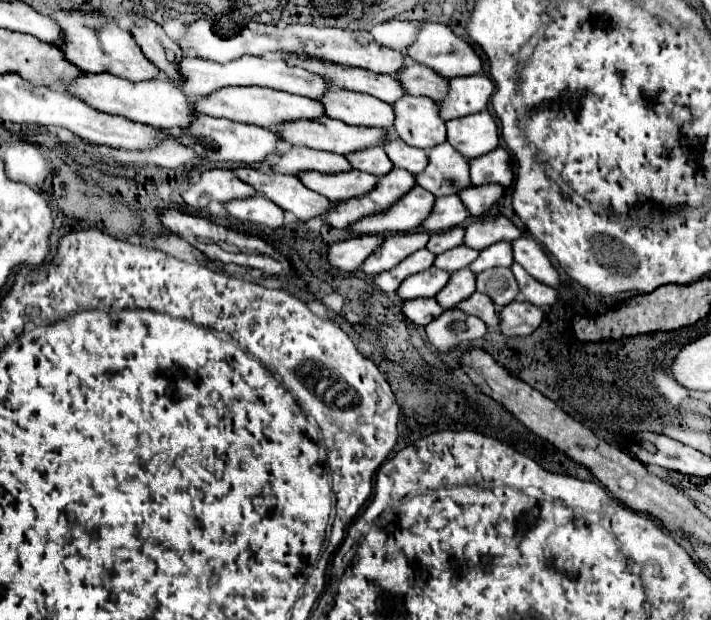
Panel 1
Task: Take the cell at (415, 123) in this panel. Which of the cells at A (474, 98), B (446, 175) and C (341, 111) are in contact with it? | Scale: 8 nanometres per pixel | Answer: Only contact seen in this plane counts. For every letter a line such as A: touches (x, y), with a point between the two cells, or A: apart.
A: touches (437, 112)
B: touches (436, 144)
C: touches (393, 117)

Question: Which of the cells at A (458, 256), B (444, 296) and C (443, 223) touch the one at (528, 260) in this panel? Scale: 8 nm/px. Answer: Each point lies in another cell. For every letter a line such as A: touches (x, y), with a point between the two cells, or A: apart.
A: apart
B: apart
C: apart

